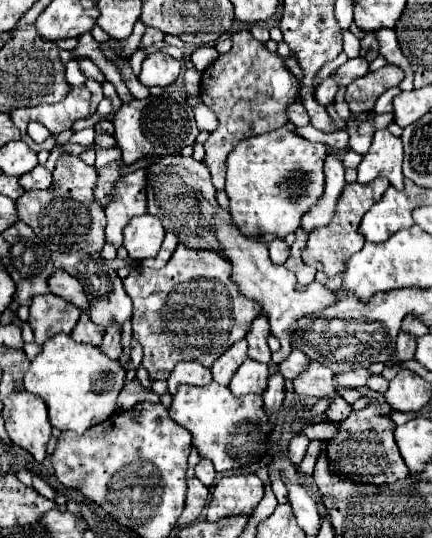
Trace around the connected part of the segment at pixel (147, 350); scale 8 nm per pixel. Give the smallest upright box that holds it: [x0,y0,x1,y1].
[123,244,261,380]

